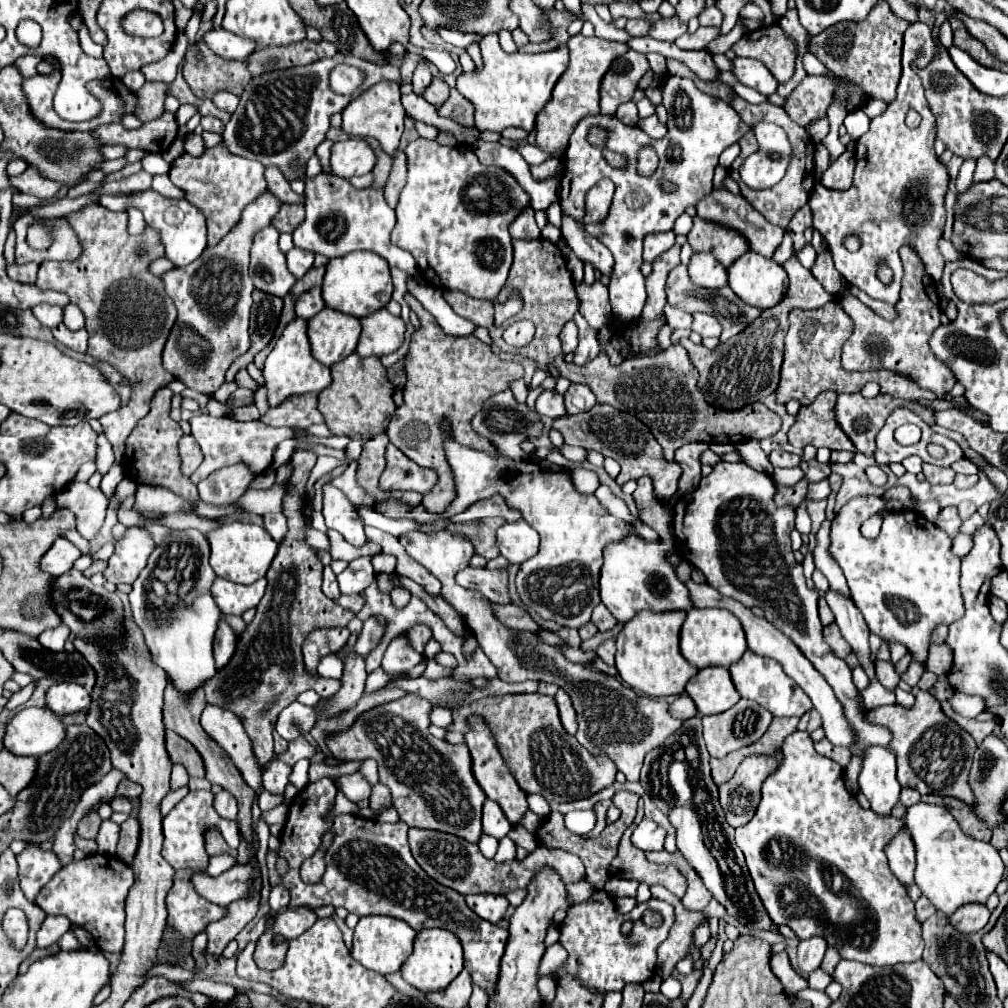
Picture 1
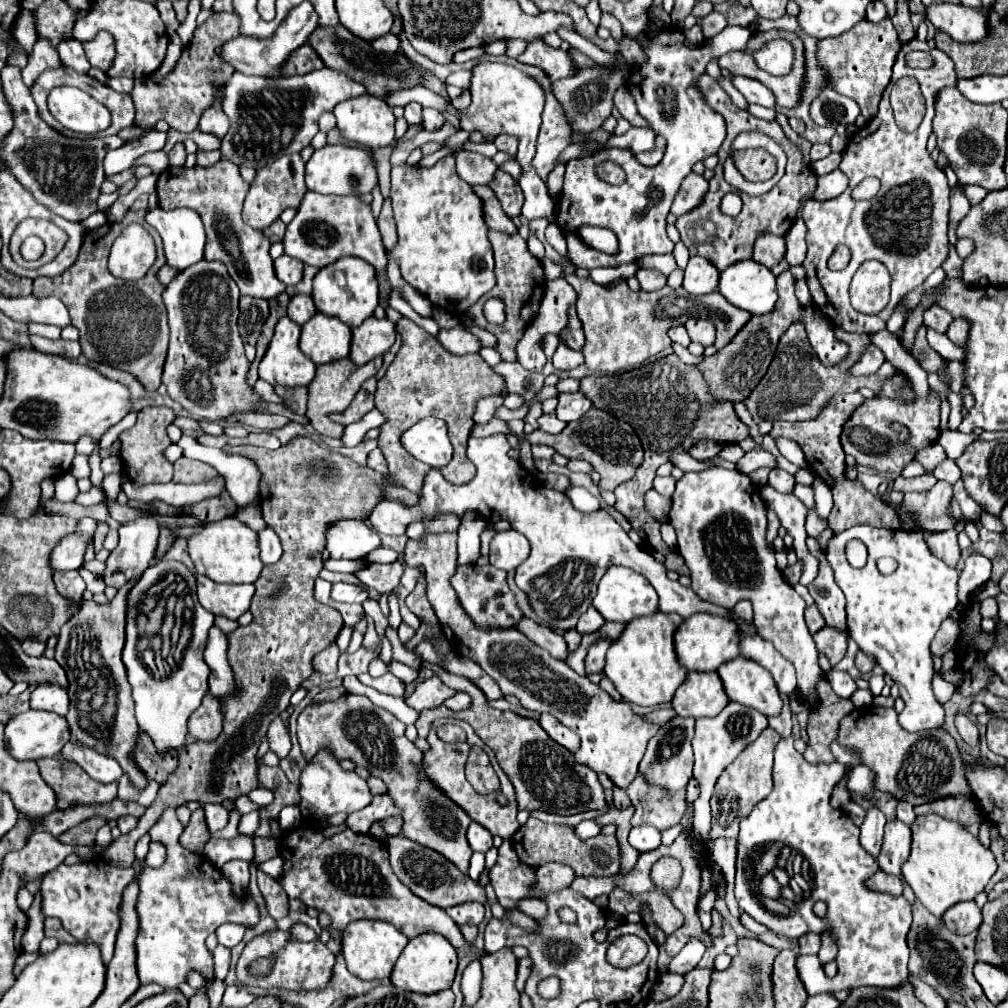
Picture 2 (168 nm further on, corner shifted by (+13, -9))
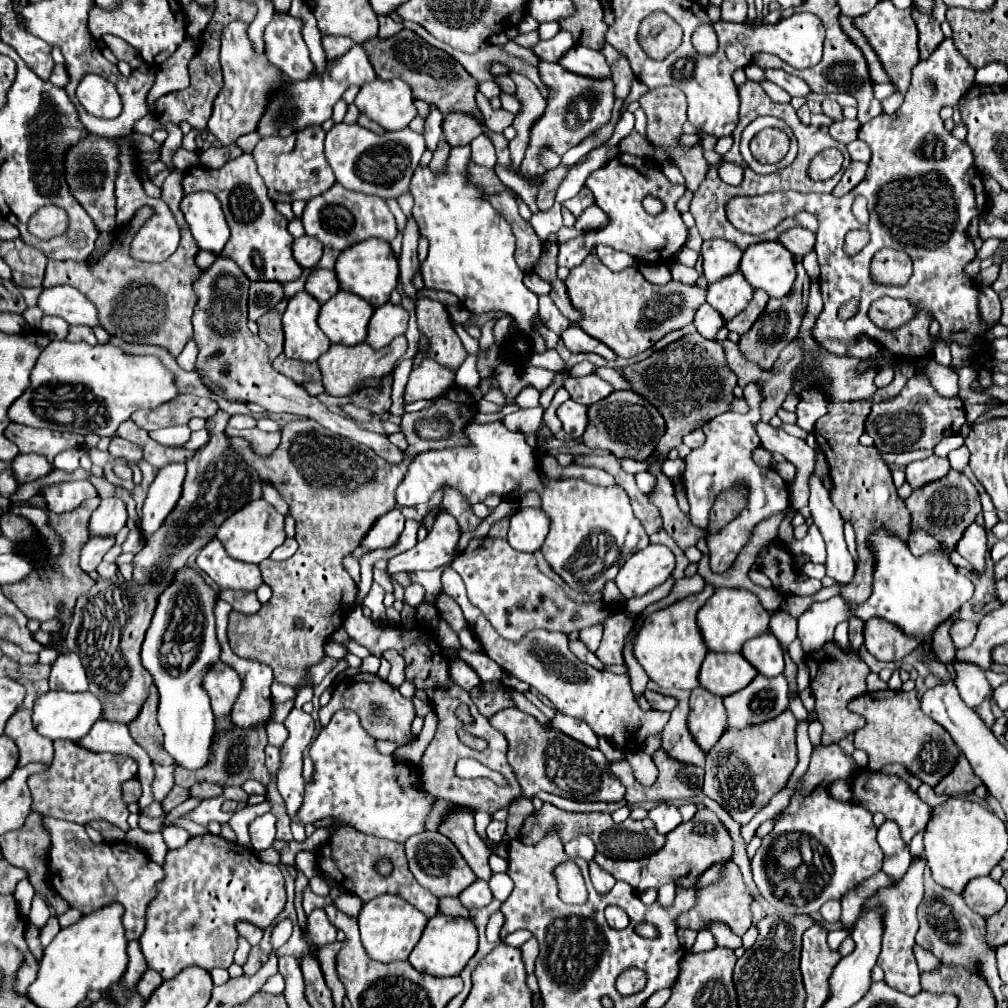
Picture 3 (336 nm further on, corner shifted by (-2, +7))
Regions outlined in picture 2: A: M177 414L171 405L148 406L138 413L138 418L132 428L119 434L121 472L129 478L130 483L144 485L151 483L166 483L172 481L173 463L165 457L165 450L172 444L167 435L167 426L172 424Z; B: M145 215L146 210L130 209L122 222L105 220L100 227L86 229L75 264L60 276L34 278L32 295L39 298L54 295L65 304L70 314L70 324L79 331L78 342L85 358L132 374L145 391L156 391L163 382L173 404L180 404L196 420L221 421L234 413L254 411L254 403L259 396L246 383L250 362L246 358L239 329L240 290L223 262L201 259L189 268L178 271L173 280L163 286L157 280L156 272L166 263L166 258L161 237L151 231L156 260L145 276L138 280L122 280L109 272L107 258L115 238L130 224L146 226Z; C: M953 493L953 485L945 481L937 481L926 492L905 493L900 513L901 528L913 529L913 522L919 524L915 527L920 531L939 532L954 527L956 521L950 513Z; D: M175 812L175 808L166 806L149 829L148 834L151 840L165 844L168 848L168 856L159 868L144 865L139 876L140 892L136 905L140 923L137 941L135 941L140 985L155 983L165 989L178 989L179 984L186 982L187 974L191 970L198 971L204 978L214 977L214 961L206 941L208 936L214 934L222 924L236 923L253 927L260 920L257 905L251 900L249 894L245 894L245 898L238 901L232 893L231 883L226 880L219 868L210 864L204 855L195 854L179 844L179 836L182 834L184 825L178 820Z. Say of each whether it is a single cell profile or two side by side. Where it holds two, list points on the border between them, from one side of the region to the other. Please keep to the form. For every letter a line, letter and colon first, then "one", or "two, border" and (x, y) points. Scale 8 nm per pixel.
A: one
B: two, border (164, 286), (161, 300), (167, 316), (169, 338), (161, 369), (162, 381)
C: one
D: one

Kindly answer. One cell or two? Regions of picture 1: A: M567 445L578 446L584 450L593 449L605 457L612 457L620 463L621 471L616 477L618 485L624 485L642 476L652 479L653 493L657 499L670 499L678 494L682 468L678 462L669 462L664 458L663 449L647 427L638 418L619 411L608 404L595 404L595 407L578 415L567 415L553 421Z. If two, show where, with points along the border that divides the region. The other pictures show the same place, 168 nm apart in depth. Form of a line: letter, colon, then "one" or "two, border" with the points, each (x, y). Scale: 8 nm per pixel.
A: one

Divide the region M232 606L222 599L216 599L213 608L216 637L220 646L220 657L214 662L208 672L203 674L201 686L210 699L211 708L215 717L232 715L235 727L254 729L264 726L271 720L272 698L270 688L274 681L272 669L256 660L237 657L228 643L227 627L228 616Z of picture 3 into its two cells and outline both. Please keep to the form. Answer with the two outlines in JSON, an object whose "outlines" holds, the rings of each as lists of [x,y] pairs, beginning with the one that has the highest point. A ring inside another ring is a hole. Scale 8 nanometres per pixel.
{"outlines":[[[[216,599],[213,612],[216,637],[218,639],[218,645],[220,646],[219,659],[231,667],[233,671],[238,674],[239,678],[241,678],[240,693],[238,693],[231,711],[234,725],[235,727],[251,730],[264,726],[271,720],[271,706],[273,706],[273,702],[272,698],[270,698],[270,688],[274,681],[274,675],[272,669],[265,664],[260,664],[260,662],[256,662],[256,660],[245,659],[245,657],[237,657],[236,653],[232,650],[227,637],[228,616],[232,609],[232,606],[228,605],[228,602],[222,599]]],[[[217,660],[203,674],[201,686],[208,694],[215,717],[232,715],[232,705],[241,689],[241,678],[231,667]]]]}

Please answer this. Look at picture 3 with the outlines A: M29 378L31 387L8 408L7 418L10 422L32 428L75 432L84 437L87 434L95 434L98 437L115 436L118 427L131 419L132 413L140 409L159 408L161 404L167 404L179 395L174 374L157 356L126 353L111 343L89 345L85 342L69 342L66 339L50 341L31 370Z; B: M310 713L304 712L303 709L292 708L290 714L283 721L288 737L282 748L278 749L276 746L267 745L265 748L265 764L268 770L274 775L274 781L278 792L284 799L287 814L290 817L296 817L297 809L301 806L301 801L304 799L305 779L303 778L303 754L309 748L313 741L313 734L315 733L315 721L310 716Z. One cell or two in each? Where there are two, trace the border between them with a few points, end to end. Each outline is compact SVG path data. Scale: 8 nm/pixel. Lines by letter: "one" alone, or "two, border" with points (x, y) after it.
A: one
B: two, border (279, 749), (279, 766), (274, 776)

